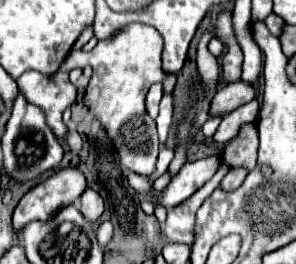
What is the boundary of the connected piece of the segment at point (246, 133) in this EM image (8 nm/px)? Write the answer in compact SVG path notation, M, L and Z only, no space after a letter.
M245 124L239 130L239 136L236 136L225 145L223 152L223 162L231 168L247 168L247 170L255 170L259 168L263 172L265 178L271 176L271 168L265 164L257 162L257 128L255 124Z

